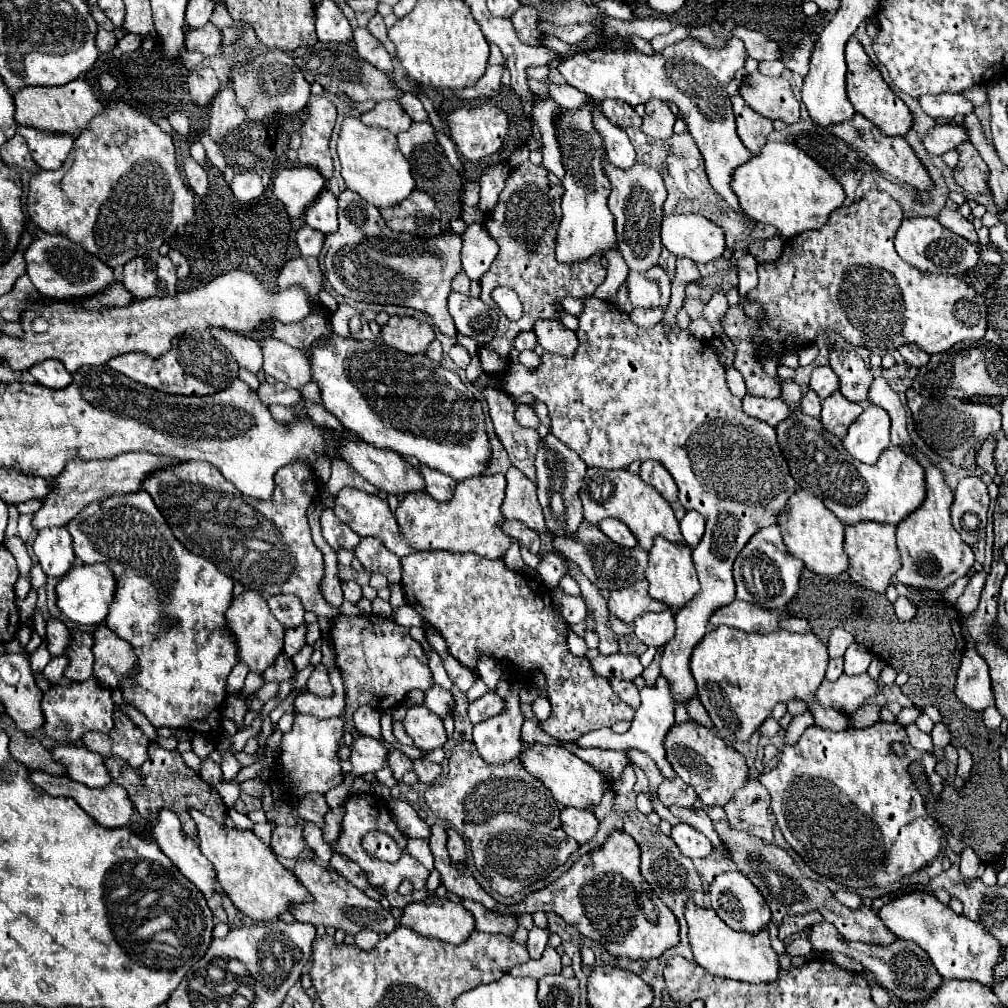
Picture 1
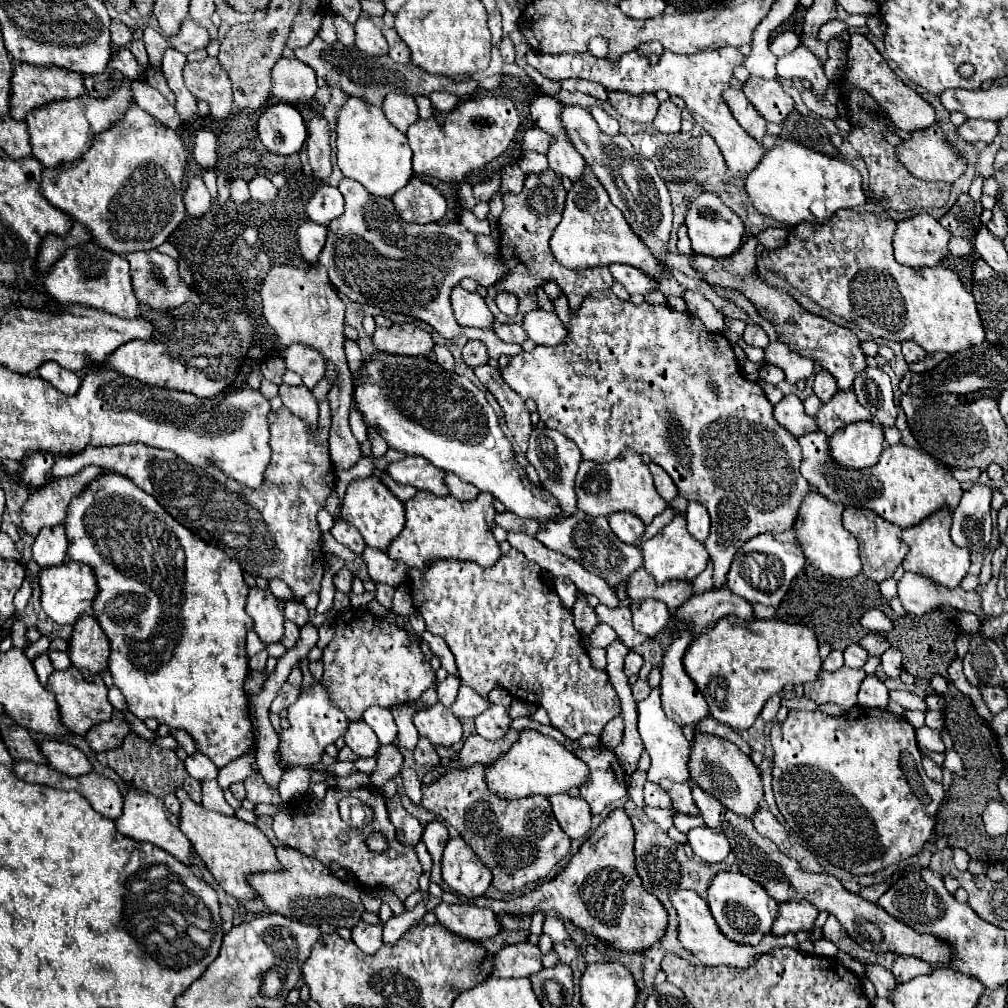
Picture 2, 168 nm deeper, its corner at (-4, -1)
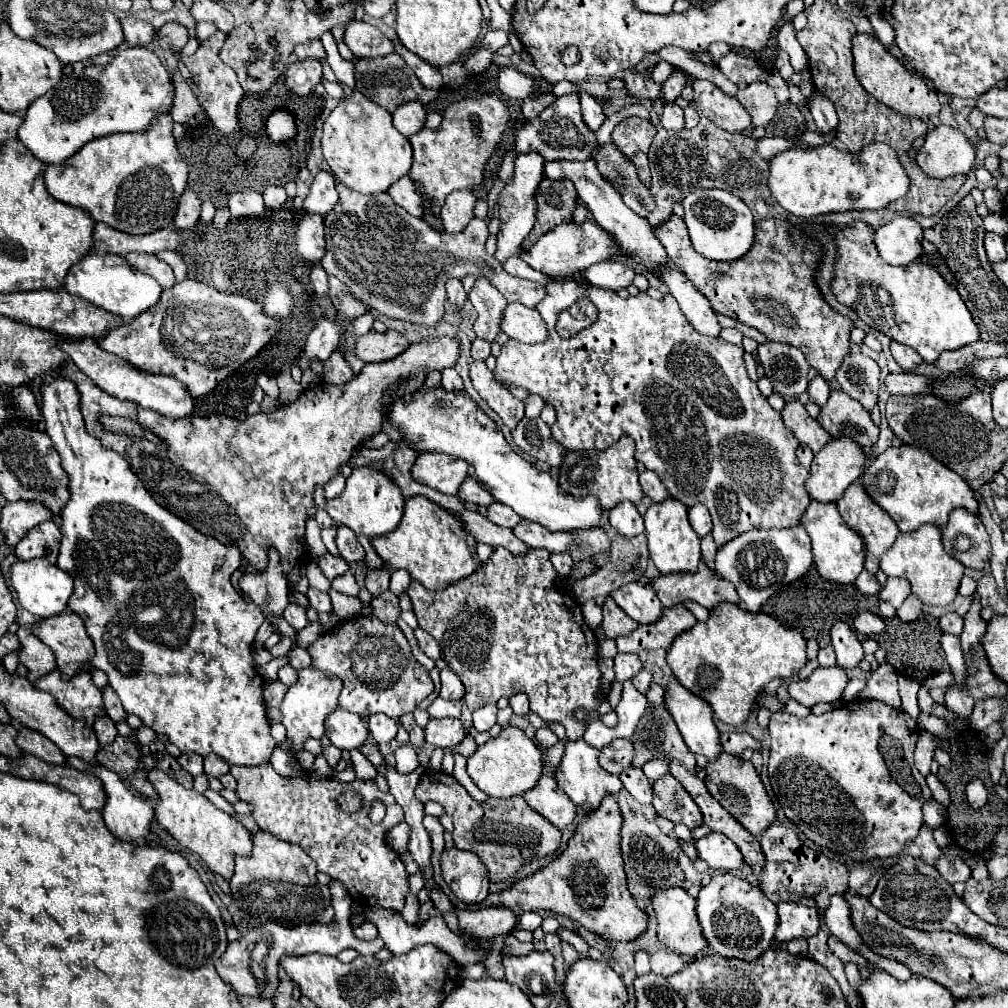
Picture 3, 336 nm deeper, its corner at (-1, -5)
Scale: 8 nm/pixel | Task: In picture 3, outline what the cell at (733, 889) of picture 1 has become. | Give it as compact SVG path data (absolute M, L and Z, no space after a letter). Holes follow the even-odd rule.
M729 872L715 874L711 882L701 888L697 898L697 916L711 948L721 956L739 960L757 960L767 948L771 948L779 922L777 906L763 894L763 890Z

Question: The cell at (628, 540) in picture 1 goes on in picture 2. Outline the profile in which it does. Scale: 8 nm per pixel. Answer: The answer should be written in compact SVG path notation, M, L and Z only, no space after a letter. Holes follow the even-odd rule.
M616 512L616 514L612 514L610 516L610 528L626 544L634 544L644 532L642 520L638 516L634 516L632 512Z

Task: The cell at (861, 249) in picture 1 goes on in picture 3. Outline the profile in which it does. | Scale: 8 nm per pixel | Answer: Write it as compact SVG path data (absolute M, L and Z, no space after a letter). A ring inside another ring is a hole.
M861 220L851 222L849 226L845 226L835 234L837 256L835 256L835 276L831 280L831 290L839 304L853 308L869 328L879 330L891 340L917 350L925 362L935 362L943 350L957 350L979 340L979 330L971 318L971 312L961 300L959 292L953 286L949 286L933 266L923 262L911 262L909 266L891 266L881 260L873 238L875 238L875 228Z

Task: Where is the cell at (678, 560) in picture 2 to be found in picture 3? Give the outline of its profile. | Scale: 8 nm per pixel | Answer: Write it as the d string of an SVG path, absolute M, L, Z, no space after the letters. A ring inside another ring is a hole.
M665 500L661 504L651 504L645 512L645 534L649 540L649 554L653 564L661 574L673 572L695 572L701 562L701 548L699 536L691 528L687 520L687 506L677 500Z

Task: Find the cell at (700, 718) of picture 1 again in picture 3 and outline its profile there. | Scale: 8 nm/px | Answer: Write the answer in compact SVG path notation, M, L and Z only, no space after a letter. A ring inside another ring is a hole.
M729 732L729 734L721 734L721 746L723 746L723 752L729 752L729 754L735 754L735 756L741 756L741 752L745 748L751 748L751 750L761 750L761 746L753 740L751 734L747 732Z

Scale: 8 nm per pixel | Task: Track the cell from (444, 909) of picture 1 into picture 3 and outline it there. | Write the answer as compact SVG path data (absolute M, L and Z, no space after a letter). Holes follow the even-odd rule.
M481 908L477 912L455 910L455 914L457 914L459 930L463 934L483 940L509 934L517 924L517 916L509 908Z

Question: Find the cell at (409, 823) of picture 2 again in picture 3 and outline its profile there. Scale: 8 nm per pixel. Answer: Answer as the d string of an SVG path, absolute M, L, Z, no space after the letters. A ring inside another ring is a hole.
M401 822L395 828L391 828L387 832L389 848L393 848L397 854L405 854L407 852L407 844L409 844L409 832L411 832L411 828L407 828L407 822Z

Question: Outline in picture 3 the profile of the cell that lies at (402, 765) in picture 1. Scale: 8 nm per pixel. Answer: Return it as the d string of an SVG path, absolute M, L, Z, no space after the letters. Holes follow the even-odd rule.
M367 740L367 744L361 748L361 752L367 756L367 760L369 760L375 768L379 768L379 766L383 766L383 764L385 764L385 756L381 754L379 746L377 746L377 744L373 744L371 740Z

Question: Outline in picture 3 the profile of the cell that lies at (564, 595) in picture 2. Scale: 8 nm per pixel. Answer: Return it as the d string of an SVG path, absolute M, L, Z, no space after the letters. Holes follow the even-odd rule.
M551 554L551 562L559 574L559 578L567 578L573 568L573 560L567 554Z

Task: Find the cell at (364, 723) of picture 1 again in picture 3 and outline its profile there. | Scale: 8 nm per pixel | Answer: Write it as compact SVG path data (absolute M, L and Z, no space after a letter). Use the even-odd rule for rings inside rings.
M373 714L373 716L369 716L367 724L369 724L371 738L377 744L389 744L395 738L395 734L397 734L397 720L393 720L389 716Z

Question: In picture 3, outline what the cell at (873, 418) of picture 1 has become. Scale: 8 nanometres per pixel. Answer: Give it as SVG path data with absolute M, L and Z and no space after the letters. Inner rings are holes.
M835 438L831 440L821 452L815 454L811 470L809 470L809 478L807 478L807 492L813 500L821 500L821 502L837 502L845 488L849 484L853 484L865 470L869 458L863 450L863 446L859 448L859 444L853 438Z

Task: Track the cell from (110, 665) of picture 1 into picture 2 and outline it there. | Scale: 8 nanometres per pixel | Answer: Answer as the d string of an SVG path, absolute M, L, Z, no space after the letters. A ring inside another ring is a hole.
M88 612L82 614L76 620L74 632L68 640L68 656L72 664L88 680L108 668L108 654L110 654L110 642L102 634L98 620Z

